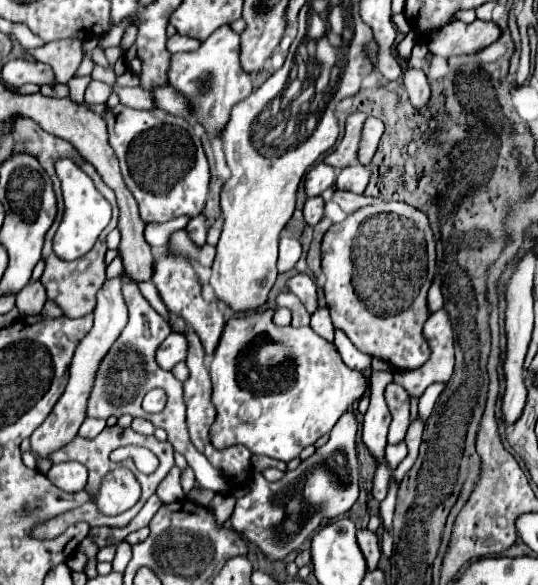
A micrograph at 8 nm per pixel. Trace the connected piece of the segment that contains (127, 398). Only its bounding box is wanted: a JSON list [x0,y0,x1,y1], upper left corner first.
[88,284,230,492]

